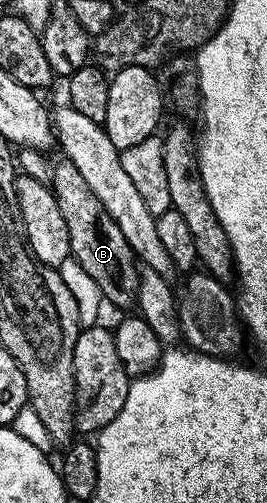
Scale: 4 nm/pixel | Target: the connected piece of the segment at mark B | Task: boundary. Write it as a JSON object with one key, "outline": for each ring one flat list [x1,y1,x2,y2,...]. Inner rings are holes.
{"outline":[[61,156,58,159,58,162,54,161,51,166,51,189,59,204,59,213,63,215,63,220,67,224,67,236,71,236,69,253,72,261,77,262,79,268,83,268,83,272,87,272,87,276,91,276,91,280,95,280,95,284,99,284,101,297,108,305,110,302,113,306,130,305,132,307,137,300,139,271,135,255,129,249,123,232,119,232,119,224,115,224,115,220,111,220,111,216,107,212,107,208,103,208,103,204,99,204,99,196,95,196,95,192,91,192,91,188,87,188,87,180,83,180,83,176,79,176,79,168,75,168,75,164,71,164,69,158]]}

